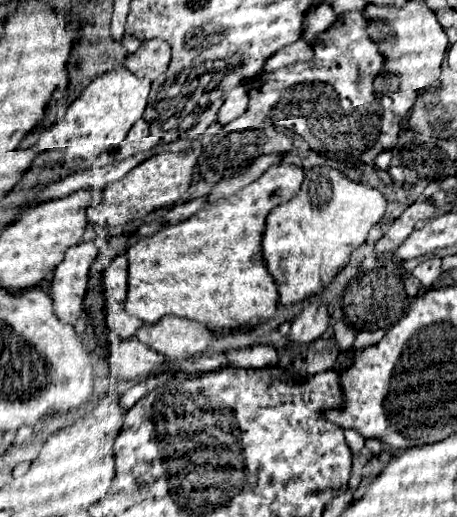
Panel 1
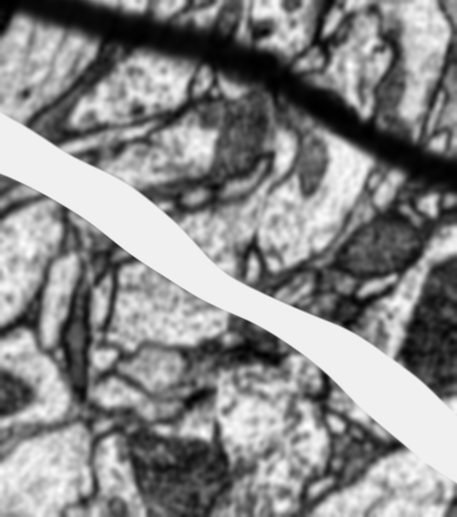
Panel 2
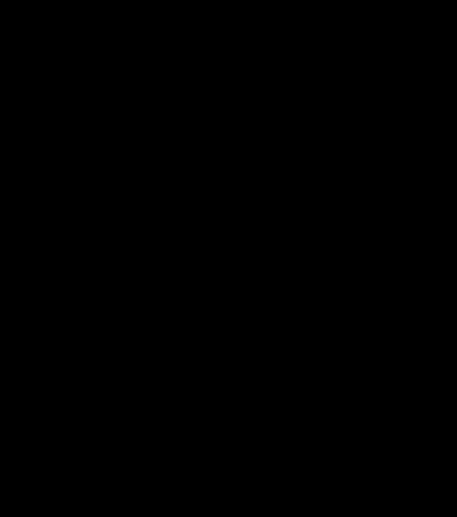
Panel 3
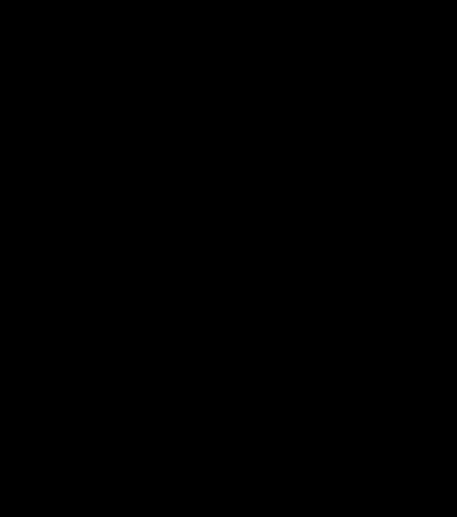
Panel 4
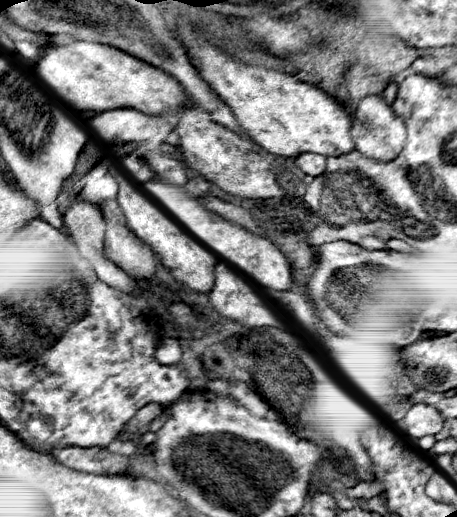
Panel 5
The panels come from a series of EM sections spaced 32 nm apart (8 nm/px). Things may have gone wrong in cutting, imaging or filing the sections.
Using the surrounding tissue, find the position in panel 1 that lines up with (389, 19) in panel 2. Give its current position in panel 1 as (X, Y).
(383, 26)

